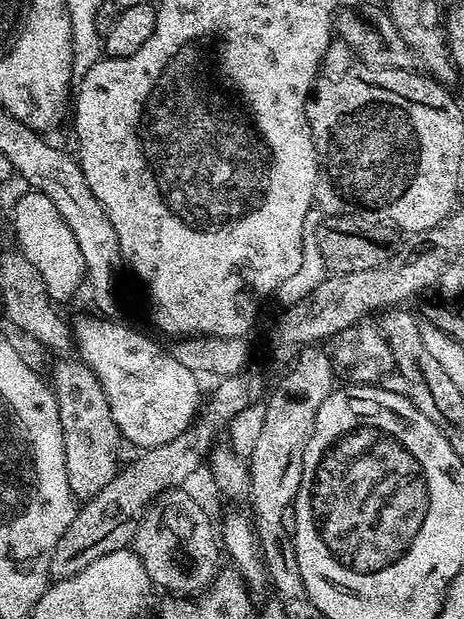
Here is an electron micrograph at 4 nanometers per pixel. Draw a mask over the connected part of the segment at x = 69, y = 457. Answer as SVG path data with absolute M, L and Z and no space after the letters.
M57 362L53 366L51 389L57 397L59 424L63 428L63 456L67 464L67 480L73 489L74 499L94 498L100 490L107 488L117 475L117 425L111 416L107 396L95 376L84 362Z

